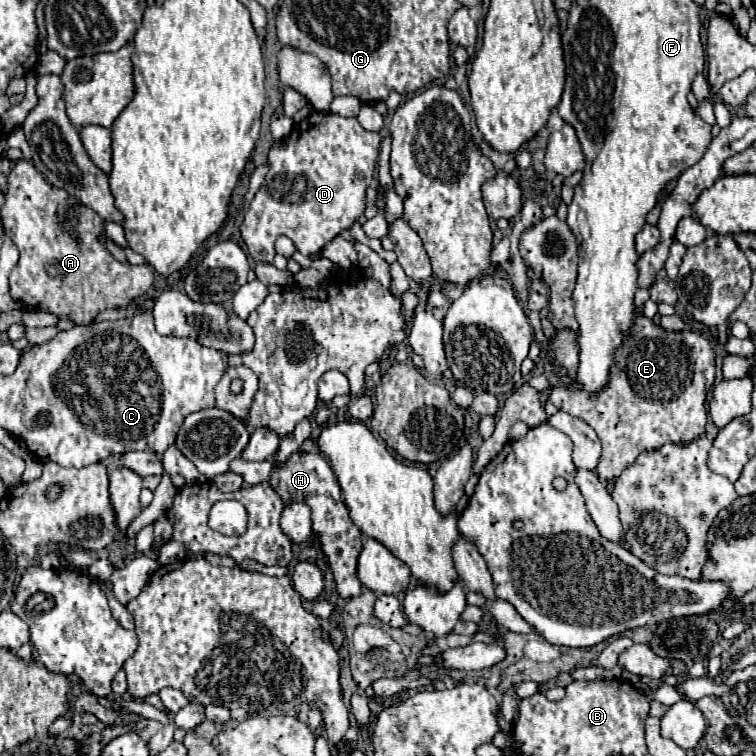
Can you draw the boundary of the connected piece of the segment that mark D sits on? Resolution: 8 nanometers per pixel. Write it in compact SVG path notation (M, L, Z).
M312 112L308 118L298 122L280 146L272 146L268 154L268 174L260 190L256 192L250 208L240 226L242 240L250 256L258 262L272 262L274 242L278 236L288 236L296 250L304 256L316 256L320 250L336 238L342 230L350 228L366 208L366 190L372 182L376 160L380 150L380 134L366 132L356 118L344 118L330 112Z

